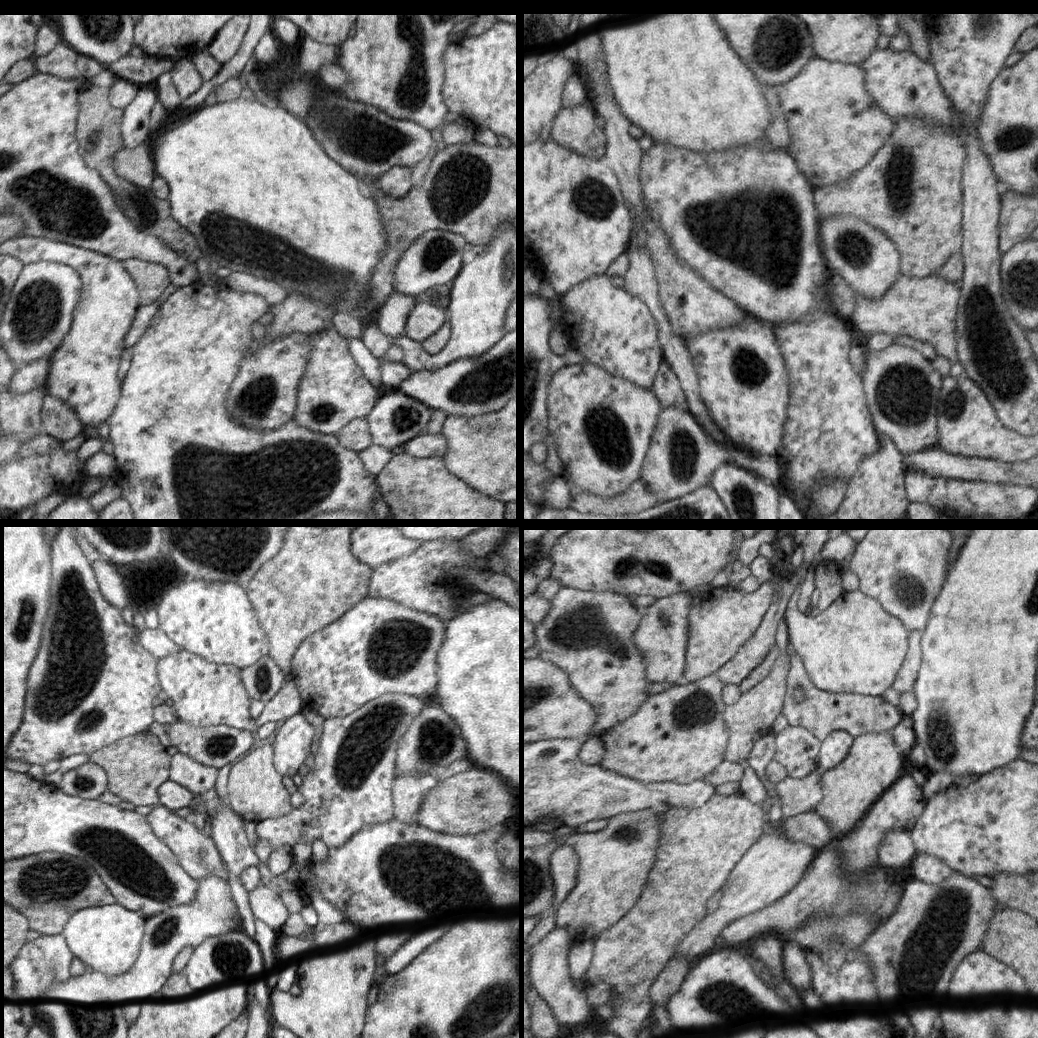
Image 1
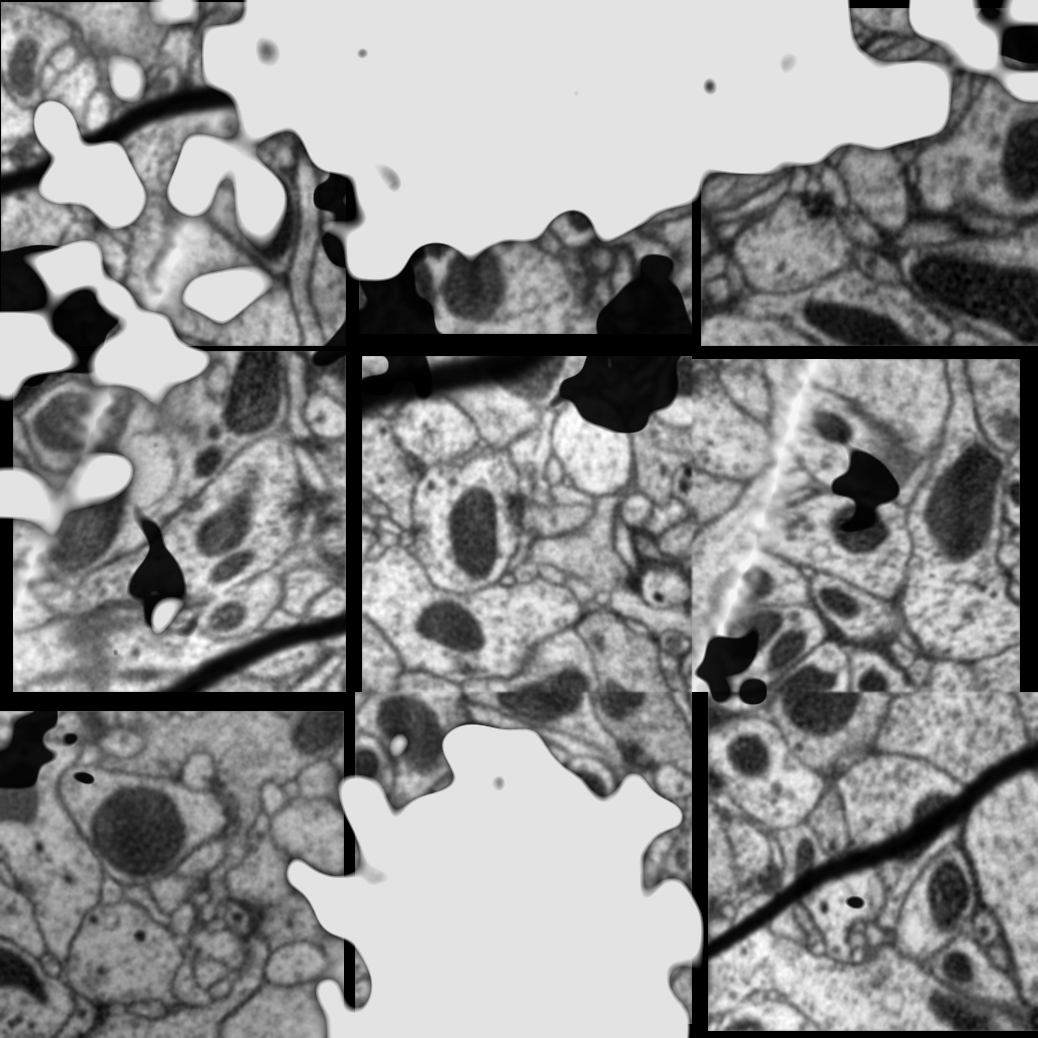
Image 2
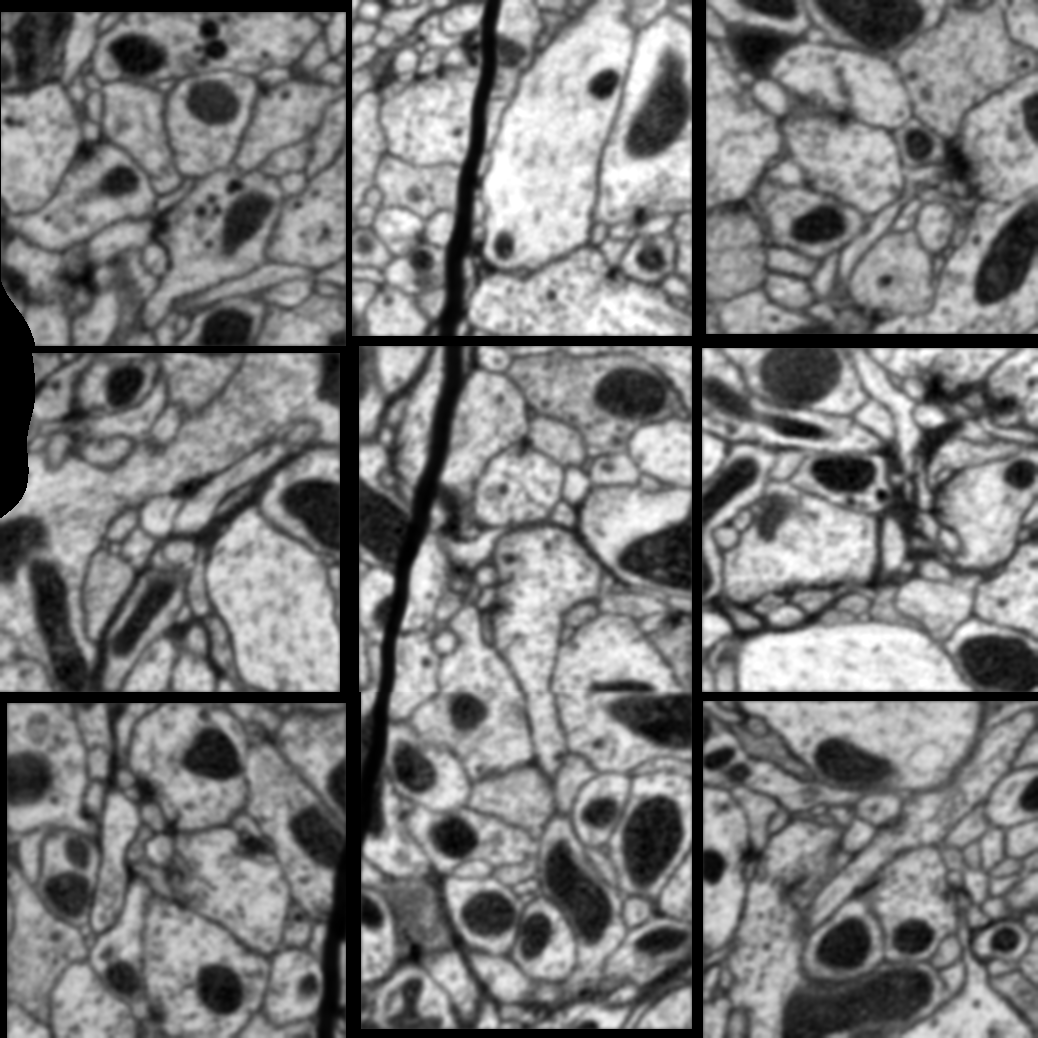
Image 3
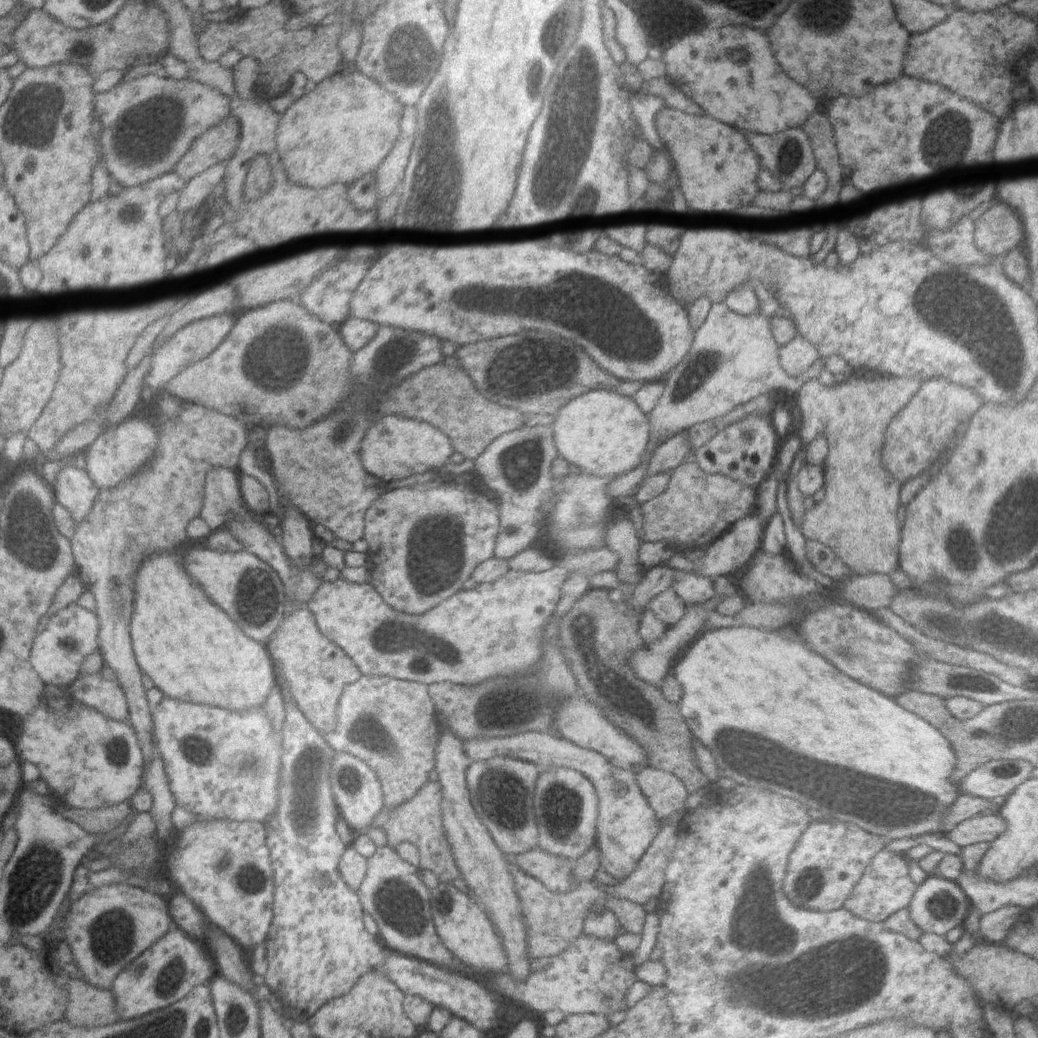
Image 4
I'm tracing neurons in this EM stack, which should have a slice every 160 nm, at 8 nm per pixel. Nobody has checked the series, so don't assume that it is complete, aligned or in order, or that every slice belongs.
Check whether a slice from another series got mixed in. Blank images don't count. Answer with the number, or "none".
none

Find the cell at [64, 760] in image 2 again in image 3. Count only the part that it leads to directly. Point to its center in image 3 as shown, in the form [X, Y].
[134, 121]

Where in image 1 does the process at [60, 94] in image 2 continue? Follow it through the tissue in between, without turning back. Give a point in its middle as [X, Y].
[619, 856]

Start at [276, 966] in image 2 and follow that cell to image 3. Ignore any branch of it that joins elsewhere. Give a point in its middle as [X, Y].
[441, 231]

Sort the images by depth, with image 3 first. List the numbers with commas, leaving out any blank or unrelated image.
3, 1, 4, 2

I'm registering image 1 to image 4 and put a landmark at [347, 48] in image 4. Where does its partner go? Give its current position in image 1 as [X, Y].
[848, 575]

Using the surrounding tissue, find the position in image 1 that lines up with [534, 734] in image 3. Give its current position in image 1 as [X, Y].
[969, 191]

